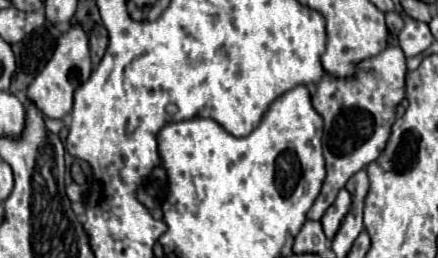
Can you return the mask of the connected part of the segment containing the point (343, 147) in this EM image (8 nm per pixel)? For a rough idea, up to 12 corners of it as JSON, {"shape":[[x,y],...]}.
{"shape":[[387,47],[353,79],[311,91],[327,169],[315,221],[379,157],[405,97]]}

